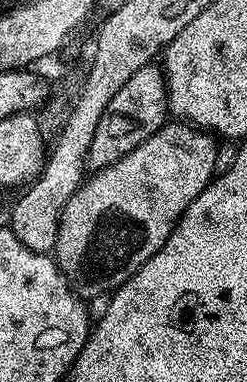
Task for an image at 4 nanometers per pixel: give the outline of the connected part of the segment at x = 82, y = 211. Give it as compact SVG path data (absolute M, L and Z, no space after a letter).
M165 123L150 139L146 139L134 151L122 155L105 169L97 169L81 185L66 203L58 227L58 239L54 256L56 266L64 272L77 297L100 297L111 294L126 279L130 279L166 243L180 217L199 195L216 169L217 138L187 123Z

